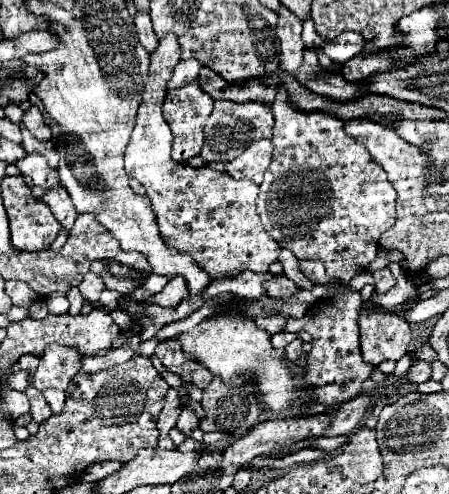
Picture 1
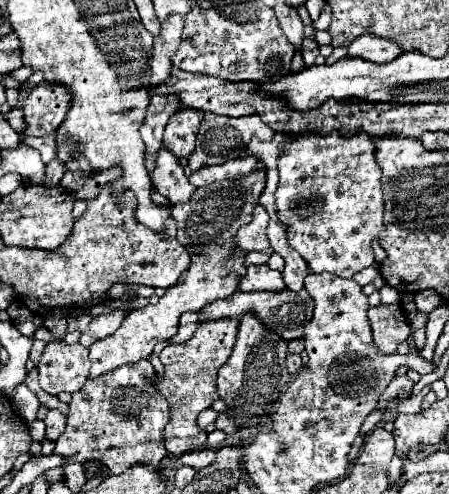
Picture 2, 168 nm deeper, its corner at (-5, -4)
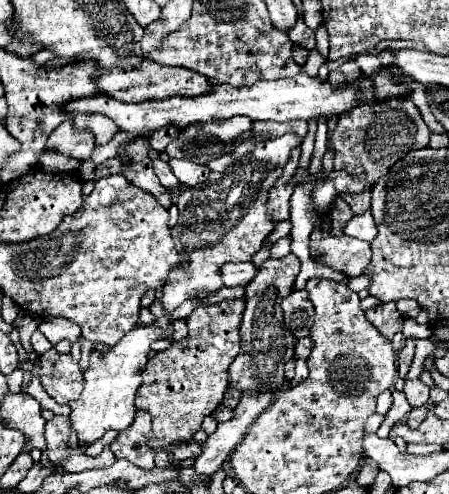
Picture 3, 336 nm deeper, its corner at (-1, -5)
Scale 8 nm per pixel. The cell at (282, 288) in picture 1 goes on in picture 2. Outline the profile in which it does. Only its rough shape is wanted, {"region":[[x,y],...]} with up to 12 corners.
{"region":[[268,264],[248,266],[242,292],[278,292],[286,284]]}

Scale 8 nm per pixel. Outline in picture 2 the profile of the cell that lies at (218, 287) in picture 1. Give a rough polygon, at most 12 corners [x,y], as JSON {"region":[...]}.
{"region":[[266,168],[198,188],[172,208],[190,268],[156,306],[90,346],[90,378],[148,358],[184,312],[234,294],[232,236]]}

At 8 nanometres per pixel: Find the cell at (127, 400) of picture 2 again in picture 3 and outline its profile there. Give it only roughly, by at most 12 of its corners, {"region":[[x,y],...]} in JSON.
{"region":[[136,411],[130,429],[110,445],[118,459],[154,467],[148,411]]}

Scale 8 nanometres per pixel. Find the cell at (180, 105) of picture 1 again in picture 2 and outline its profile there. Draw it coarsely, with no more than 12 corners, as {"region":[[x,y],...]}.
{"region":[[180,108],[164,130],[178,158],[194,152],[204,110]]}

